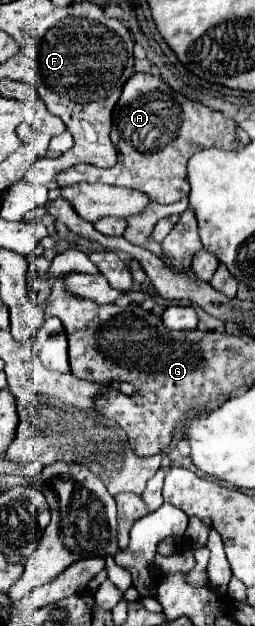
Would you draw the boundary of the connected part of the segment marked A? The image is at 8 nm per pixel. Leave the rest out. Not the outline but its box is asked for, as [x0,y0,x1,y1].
[56,73,238,203]

